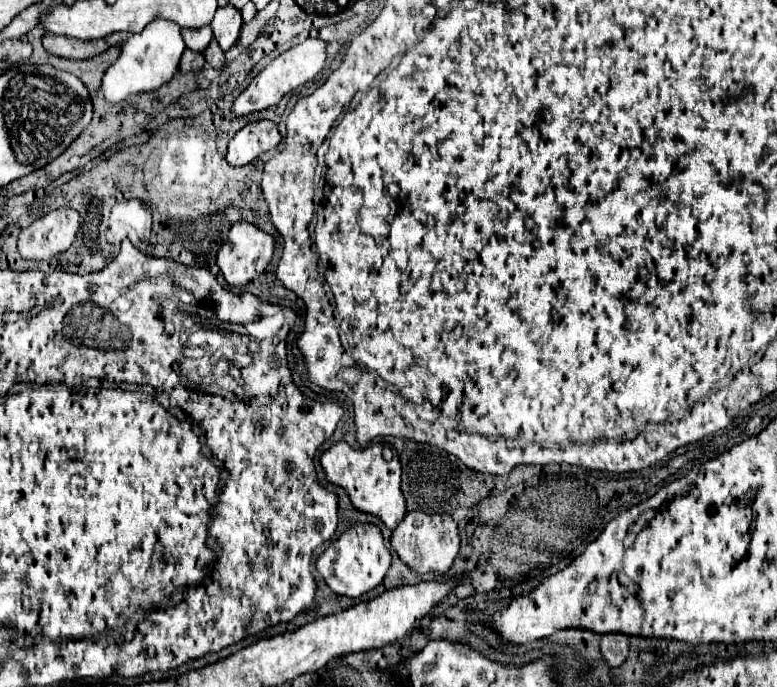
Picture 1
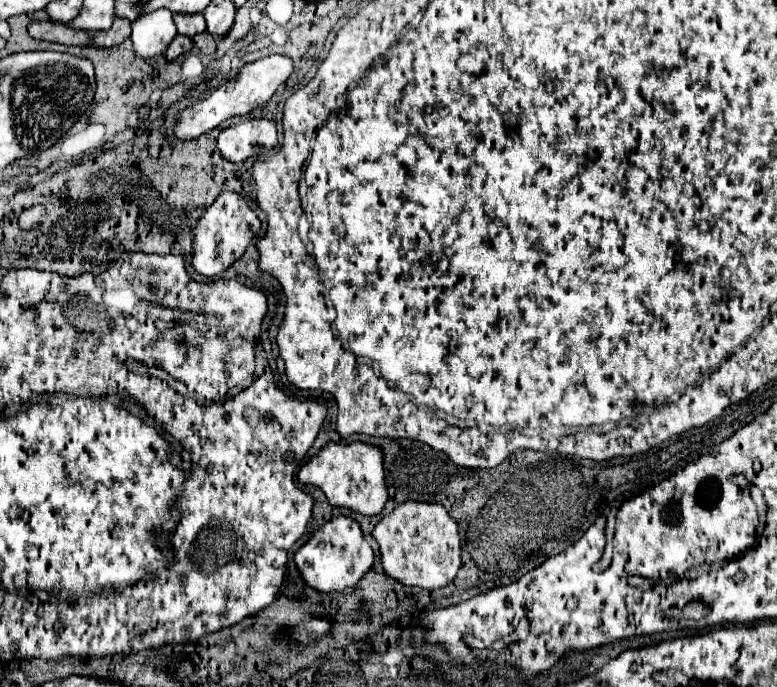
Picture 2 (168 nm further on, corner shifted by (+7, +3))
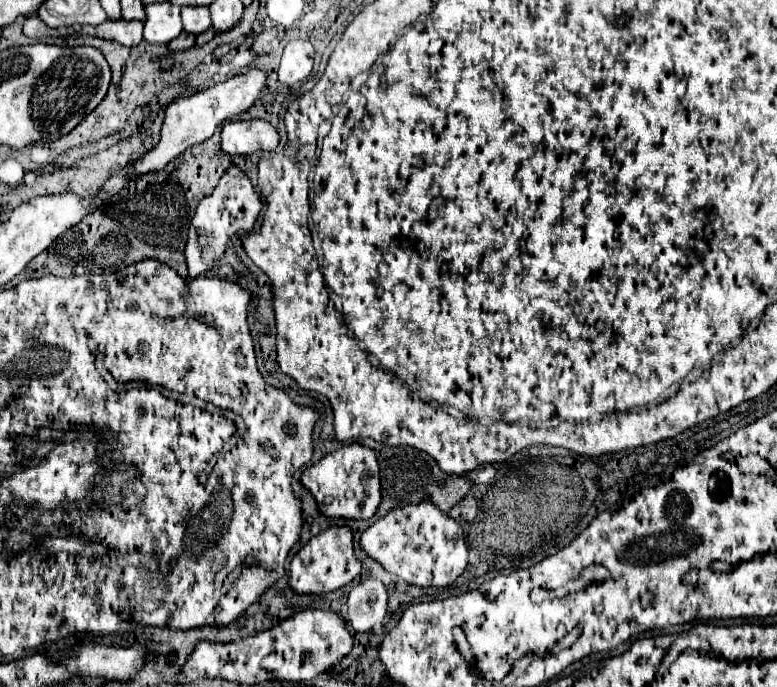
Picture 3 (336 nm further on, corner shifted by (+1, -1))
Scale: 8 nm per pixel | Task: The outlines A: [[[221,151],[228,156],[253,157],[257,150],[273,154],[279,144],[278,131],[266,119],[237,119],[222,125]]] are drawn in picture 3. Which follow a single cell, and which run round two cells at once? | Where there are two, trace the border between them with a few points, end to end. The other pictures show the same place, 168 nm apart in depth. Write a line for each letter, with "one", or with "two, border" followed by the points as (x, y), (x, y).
A: one

